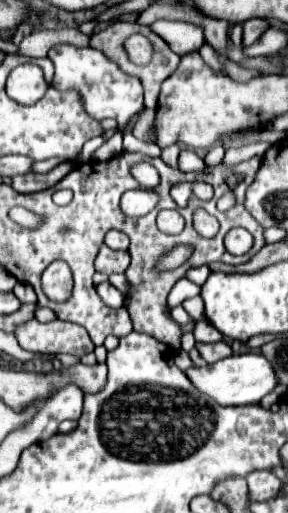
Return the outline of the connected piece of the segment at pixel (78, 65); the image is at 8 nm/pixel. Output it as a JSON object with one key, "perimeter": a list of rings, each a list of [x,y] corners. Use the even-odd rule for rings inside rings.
{"perimeter":[[[60,44],[48,52],[48,58],[52,60],[52,64],[56,68],[52,84],[56,84],[58,90],[76,90],[84,102],[86,112],[92,118],[96,118],[96,120],[114,118],[118,122],[118,132],[94,152],[94,160],[106,162],[108,158],[114,158],[116,154],[120,154],[123,151],[124,128],[138,112],[144,110],[142,82],[136,76],[124,74],[120,70],[120,66],[116,66],[116,62],[112,62],[106,54],[102,54],[100,50],[88,48],[88,46],[78,48],[72,44]]]}

